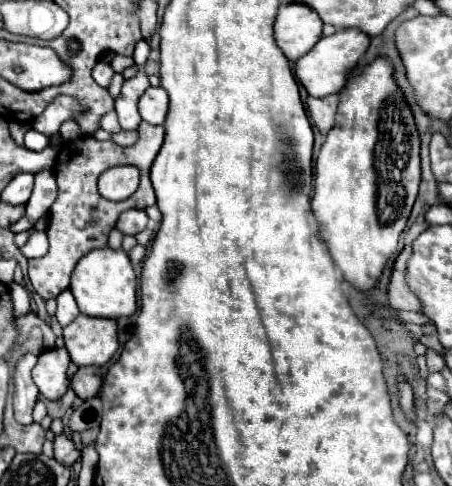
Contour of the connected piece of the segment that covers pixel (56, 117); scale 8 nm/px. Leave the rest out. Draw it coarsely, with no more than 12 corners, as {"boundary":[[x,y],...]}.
{"boundary":[[56,97],[34,119],[32,129],[52,137],[82,107],[72,97]]}

